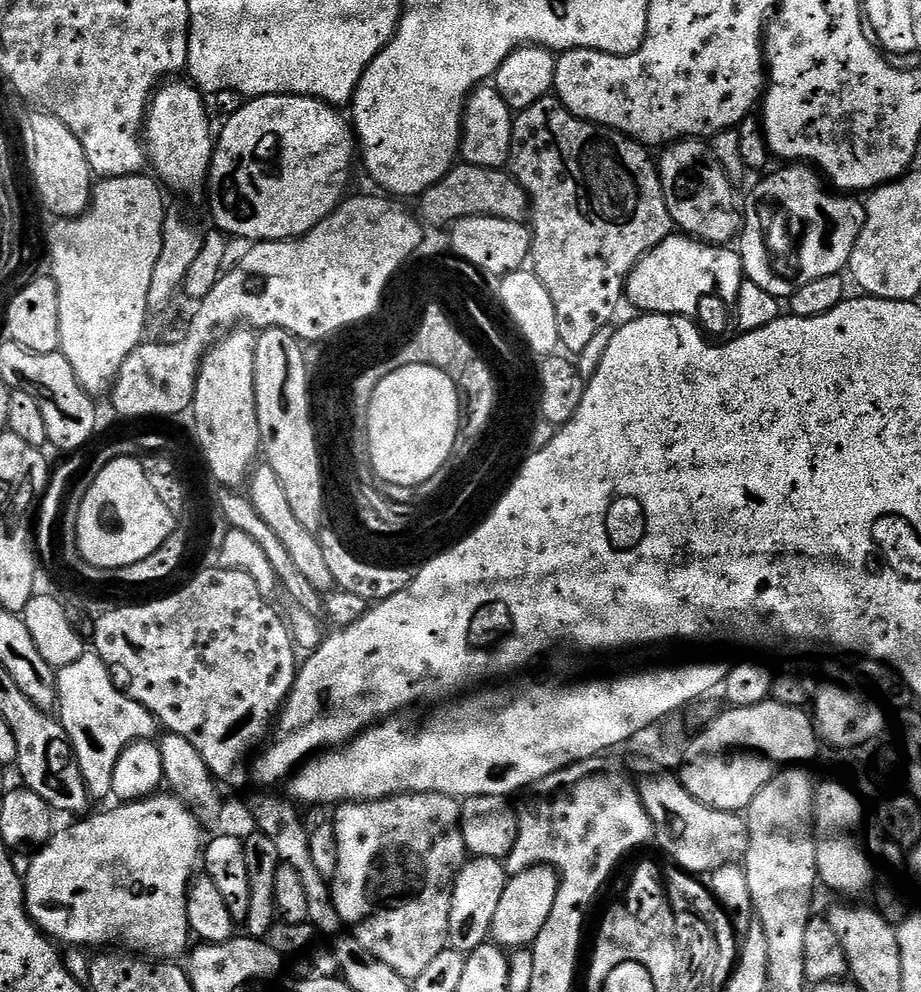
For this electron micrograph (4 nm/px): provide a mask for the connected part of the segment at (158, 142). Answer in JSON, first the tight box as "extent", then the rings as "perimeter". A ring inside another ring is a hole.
{"extent":[144,78,214,192],"perimeter":[[[172,78],[161,85],[149,101],[145,115],[144,145],[147,159],[158,172],[157,177],[163,185],[169,184],[176,192],[196,192],[205,187],[208,178],[208,167],[212,165],[212,150],[214,147],[214,128],[208,121],[208,108],[204,105],[205,93],[195,84],[185,82],[180,78]]]}

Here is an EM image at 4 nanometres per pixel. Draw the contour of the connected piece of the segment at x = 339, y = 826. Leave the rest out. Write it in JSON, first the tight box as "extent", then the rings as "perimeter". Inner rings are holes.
{"extent":[330,792,469,974],"perimeter":[[[422,792],[375,802],[344,802],[335,809],[338,866],[330,878],[333,906],[343,923],[354,929],[356,939],[401,974],[407,973],[408,964],[425,968],[446,947],[452,888],[469,855],[460,829],[460,806],[455,796]]]}

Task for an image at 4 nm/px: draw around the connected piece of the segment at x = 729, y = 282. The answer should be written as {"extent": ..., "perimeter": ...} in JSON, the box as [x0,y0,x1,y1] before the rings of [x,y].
{"extent":[626,234,745,332],"perimeter":[[[673,234],[634,266],[628,275],[626,300],[641,313],[662,312],[698,318],[701,329],[720,332],[727,320],[729,323],[729,306],[735,305],[745,278],[744,264],[735,247],[709,244],[687,234]]]}

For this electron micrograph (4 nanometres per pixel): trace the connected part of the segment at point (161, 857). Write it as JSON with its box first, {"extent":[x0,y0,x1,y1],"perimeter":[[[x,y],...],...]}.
{"extent":[23,798,198,958],"perimeter":[[[144,798],[139,802],[124,802],[119,805],[121,808],[112,808],[109,812],[100,812],[97,816],[88,816],[85,820],[78,821],[73,828],[64,828],[61,832],[59,829],[39,849],[41,852],[33,858],[32,865],[28,868],[28,876],[26,872],[26,879],[23,881],[24,902],[28,910],[28,915],[32,917],[32,923],[45,936],[55,938],[57,941],[65,940],[68,944],[96,944],[92,946],[103,945],[100,944],[103,940],[124,940],[128,936],[127,947],[129,949],[143,950],[145,953],[155,954],[160,958],[176,958],[176,955],[184,947],[186,947],[185,949],[189,947],[190,917],[188,914],[188,906],[190,903],[190,895],[188,896],[188,875],[192,872],[192,859],[195,856],[197,859],[198,846],[196,850],[195,842],[190,837],[184,836],[184,832],[191,830],[192,824],[194,825],[194,816],[187,807],[177,806],[178,808],[168,808],[166,801],[156,799]]]}

